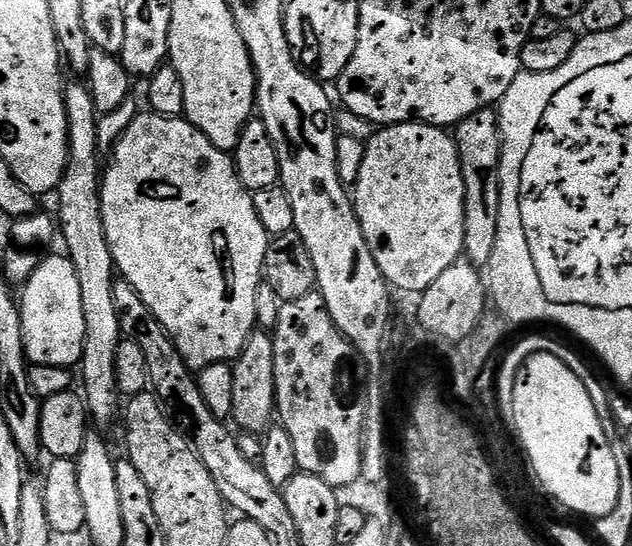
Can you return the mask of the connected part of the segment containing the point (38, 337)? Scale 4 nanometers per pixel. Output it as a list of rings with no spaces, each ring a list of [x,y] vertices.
[[[64,254],[45,256],[32,277],[23,285],[22,291],[18,303],[29,361],[42,366],[75,369],[82,358],[86,342],[86,314],[82,314],[82,290],[78,287],[78,274],[72,261]]]

